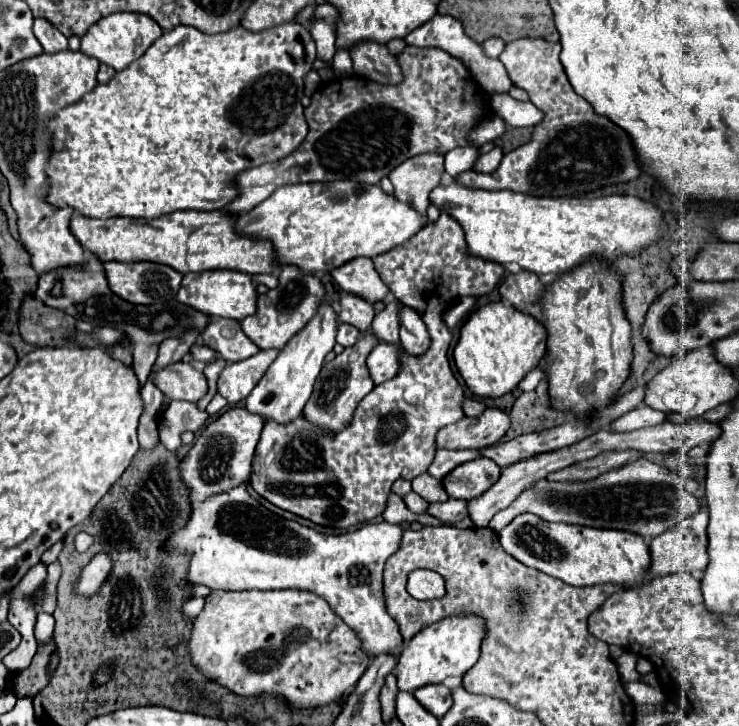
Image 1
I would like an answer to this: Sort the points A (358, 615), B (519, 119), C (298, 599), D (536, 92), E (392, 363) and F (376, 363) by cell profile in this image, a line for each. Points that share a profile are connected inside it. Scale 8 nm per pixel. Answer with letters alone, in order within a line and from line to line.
A
B
C
D
E F

